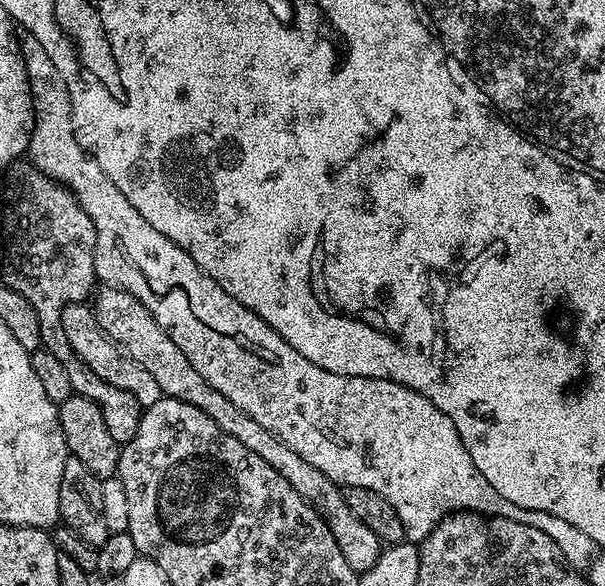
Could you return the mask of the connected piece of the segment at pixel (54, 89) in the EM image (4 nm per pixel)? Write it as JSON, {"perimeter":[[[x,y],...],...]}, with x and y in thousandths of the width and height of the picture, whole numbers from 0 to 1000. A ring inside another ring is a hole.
{"perimeter":[[[31,49],[26,63],[43,126],[50,131],[50,162],[56,186],[46,273],[61,290],[73,294],[73,300],[101,314],[121,331],[132,355],[139,355],[139,362],[152,375],[159,389],[157,476],[177,488],[212,495],[228,507],[238,526],[251,532],[258,553],[264,553],[264,560],[271,560],[271,567],[284,573],[284,587],[291,587],[291,594],[298,594],[298,601],[311,608],[311,621],[317,621],[317,628],[324,628],[324,635],[331,635],[331,642],[337,642],[337,648],[344,648],[344,655],[350,655],[350,662],[357,662],[364,676],[377,676],[377,683],[383,683],[383,689],[390,689],[397,703],[410,703],[410,710],[417,710],[417,717],[423,717],[430,730],[443,730],[450,744],[476,758],[476,765],[483,765],[489,778],[502,778],[502,785],[509,785],[516,799],[529,799],[529,805],[536,805],[536,812],[542,812],[542,819],[549,819],[557,829],[593,829],[615,840],[628,840],[628,846],[635,846],[635,853],[641,853],[641,860],[655,867],[655,881],[661,881],[661,894],[668,894],[669,923],[696,928],[737,879],[782,874],[853,887],[860,894],[893,901],[899,915],[912,915],[919,935],[926,935],[942,966],[962,969],[970,964],[972,951],[969,952],[969,939],[962,930],[970,930],[972,920],[959,908],[959,901],[939,894],[939,887],[926,887],[926,881],[860,867],[860,860],[833,853],[833,846],[826,846],[826,840],[820,840],[820,833],[813,833],[813,826],[807,826],[807,819],[793,812],[787,792],[780,792],[780,778],[774,778],[774,765],[767,765],[754,737],[754,724],[747,724],[747,717],[740,717],[740,710],[734,710],[734,703],[727,703],[721,689],[714,689],[688,667],[645,650],[643,645],[557,638],[516,621],[516,614],[502,614],[502,608],[496,608],[496,601],[489,601],[489,594],[468,580],[433,541],[397,519],[397,512],[377,505],[377,498],[370,498],[370,491],[357,485],[357,478],[345,474],[324,451],[324,444],[317,444],[317,437],[311,437],[311,430],[298,423],[298,416],[278,410],[271,396],[258,396],[258,389],[251,389],[251,382],[245,382],[245,375],[238,375],[238,369],[231,369],[231,362],[225,362],[225,355],[218,355],[218,348],[205,341],[205,328],[198,328],[198,321],[192,321],[192,314],[185,314],[185,307],[172,300],[165,280],[159,280],[159,273],[126,239],[112,143],[106,143],[106,130],[99,130],[93,109],[86,109],[79,89],[73,89],[66,68],[60,68],[53,55],[40,49]],[[261,485],[281,488],[278,509],[268,505],[268,512],[261,512]],[[307,509],[364,509],[357,512],[364,526],[357,522],[350,529],[377,536],[377,546],[403,546],[403,556],[423,556],[423,573],[430,573],[430,587],[440,587],[443,601],[450,601],[453,614],[463,614],[469,631],[463,625],[443,625],[446,604],[410,584],[397,570],[374,570],[360,560],[350,560],[347,553],[331,553],[314,536],[314,529],[307,529],[317,526],[314,512]]]}

